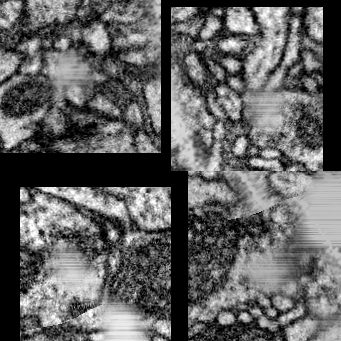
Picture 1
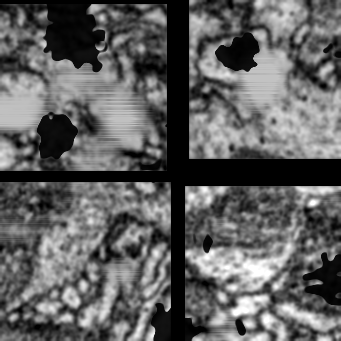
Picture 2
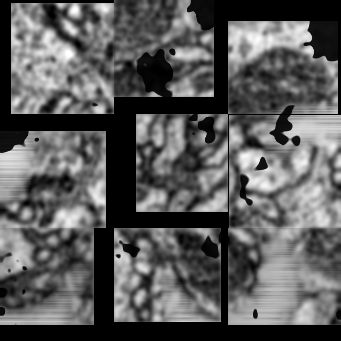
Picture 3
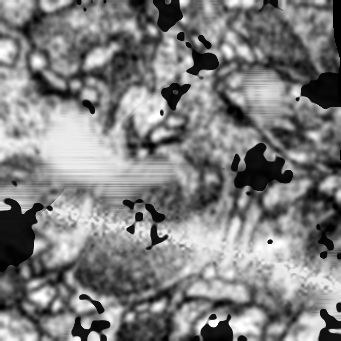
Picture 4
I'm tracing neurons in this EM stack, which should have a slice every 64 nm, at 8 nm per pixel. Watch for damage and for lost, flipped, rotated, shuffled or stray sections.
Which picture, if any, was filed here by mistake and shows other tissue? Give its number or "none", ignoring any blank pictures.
none

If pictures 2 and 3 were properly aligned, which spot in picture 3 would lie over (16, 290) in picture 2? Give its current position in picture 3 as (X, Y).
(156, 32)

